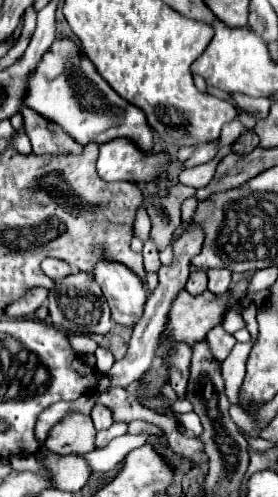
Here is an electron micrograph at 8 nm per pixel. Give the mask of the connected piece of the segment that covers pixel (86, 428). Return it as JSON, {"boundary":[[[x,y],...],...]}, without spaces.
{"boundary":[[[68,414],[52,426],[44,446],[52,452],[92,452],[96,440],[96,428],[86,414]]]}

